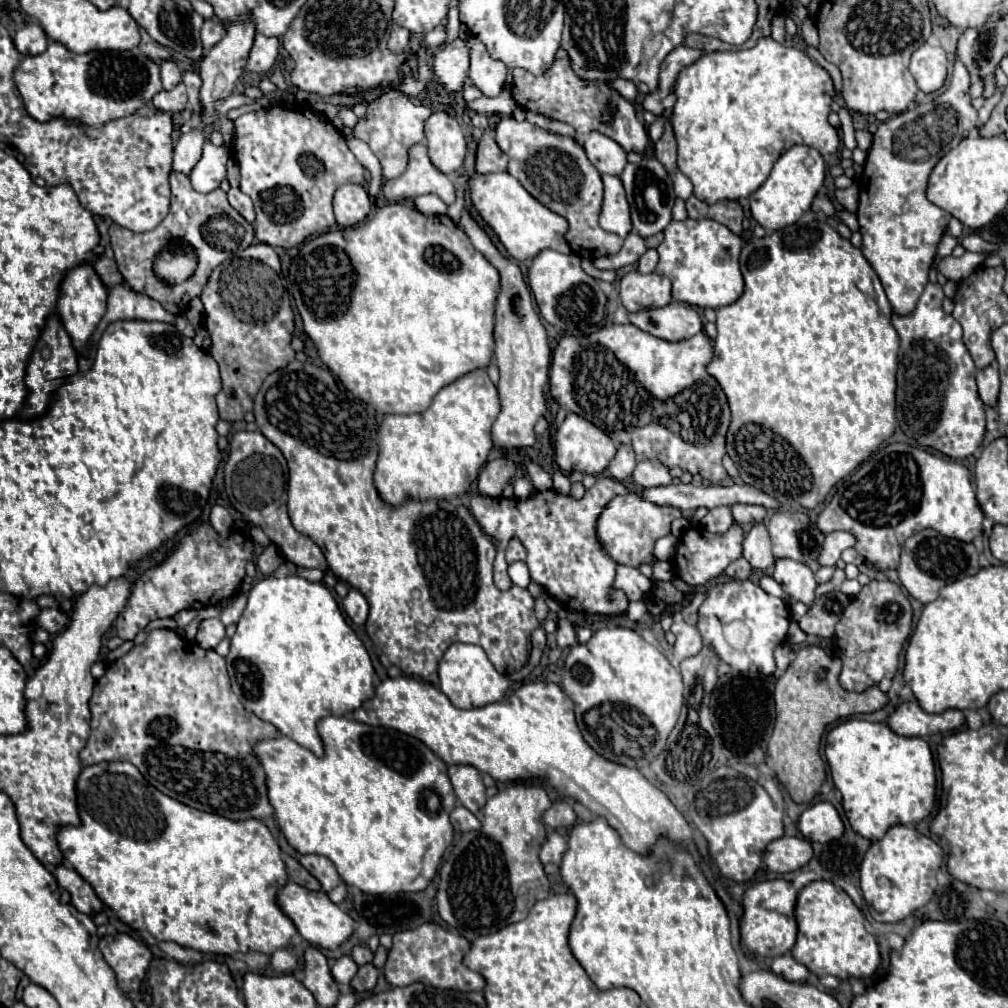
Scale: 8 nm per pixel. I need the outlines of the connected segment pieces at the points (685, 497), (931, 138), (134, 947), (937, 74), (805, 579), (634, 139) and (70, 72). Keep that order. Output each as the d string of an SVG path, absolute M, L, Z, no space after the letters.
M666 485L666 487L650 487L638 491L642 499L676 507L680 511L696 511L698 507L720 507L720 505L736 505L736 503L752 503L762 505L766 509L778 507L778 501L768 497L766 493L750 487L750 485L708 485L708 487L694 487L694 485Z
M956 63L950 87L934 101L924 103L912 111L892 115L888 121L880 123L878 131L874 133L872 147L868 151L864 173L860 177L860 207L858 207L858 223L864 239L862 253L878 273L886 297L896 315L910 315L910 311L914 311L914 303L918 303L918 295L922 295L922 287L926 287L928 283L928 271L934 263L938 243L948 227L948 221L952 219L948 211L926 199L926 185L934 165L976 129L978 113L970 105L968 87L970 87L968 69L962 63Z
M126 933L114 937L106 935L100 939L98 947L106 963L114 969L120 989L126 993L136 991L142 985L142 979L146 977L152 959L150 949Z
M924 43L918 51L914 51L910 61L910 73L918 83L918 89L924 93L936 93L942 89L946 81L948 59L942 47L934 47Z
M778 559L772 577L794 601L802 601L808 607L814 603L818 583L814 581L814 573L810 571L810 567L806 567L804 563L792 559Z
M558 59L552 63L552 67L540 75L534 77L532 73L524 71L524 69L512 69L514 75L514 99L522 109L540 113L544 117L556 119L556 121L564 121L568 125L572 125L580 135L588 135L590 131L600 131L602 135L614 139L626 153L636 151L636 153L644 153L650 137L648 131L644 129L644 125L636 119L636 111L634 105L622 97L618 97L616 93L612 93L612 87L608 85L594 85L588 83L580 77L576 77L576 73L570 67L568 59Z
M50 41L44 53L24 57L14 73L14 83L28 113L36 121L64 117L82 121L88 127L100 127L106 121L128 117L162 91L158 63L140 49L90 51L78 55L56 41Z

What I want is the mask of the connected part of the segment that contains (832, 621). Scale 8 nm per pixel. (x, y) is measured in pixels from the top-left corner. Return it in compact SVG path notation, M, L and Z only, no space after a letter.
M830 591L822 595L810 609L808 613L798 621L800 629L806 635L818 635L818 637L832 637L834 627L840 621L840 615L844 607L848 605L848 597L842 595L840 591Z

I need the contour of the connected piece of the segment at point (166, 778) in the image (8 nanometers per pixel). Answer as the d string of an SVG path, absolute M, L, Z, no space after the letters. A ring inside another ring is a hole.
M154 629L148 633L142 645L134 645L98 679L90 699L90 711L92 733L86 749L80 753L82 765L130 761L148 779L148 783L164 795L198 811L216 813L232 821L268 819L274 815L268 801L266 773L254 753L254 745L264 739L274 739L280 733L274 725L258 719L254 713L248 713L242 707L230 689L226 661L216 651L202 649L196 641L188 641L170 629ZM106 737L112 739L110 745L104 741Z

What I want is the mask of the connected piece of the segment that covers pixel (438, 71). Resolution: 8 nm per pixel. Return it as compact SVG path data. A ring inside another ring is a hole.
M462 37L448 43L444 51L434 57L432 71L436 81L448 93L456 93L458 89L464 87L468 77L468 49Z

